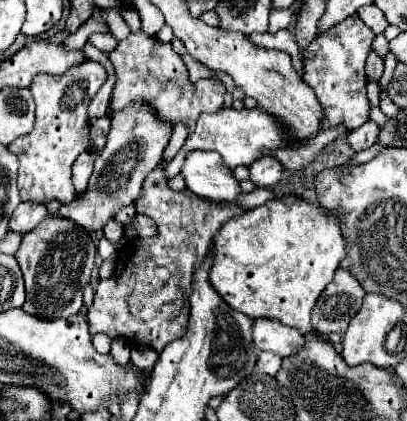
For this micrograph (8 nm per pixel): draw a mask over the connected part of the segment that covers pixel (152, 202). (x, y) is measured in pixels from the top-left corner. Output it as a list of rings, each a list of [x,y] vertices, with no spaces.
[[[161,165],[147,175],[143,191],[135,199],[135,209],[157,223],[159,237],[131,239],[121,247],[113,275],[99,279],[95,301],[87,313],[89,331],[91,335],[105,333],[111,339],[121,337],[129,345],[145,345],[161,353],[167,343],[183,337],[187,331],[193,271],[211,249],[213,235],[243,209],[191,201],[183,193],[171,191]]]

